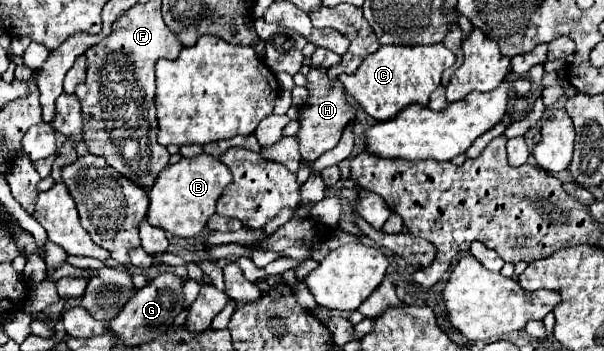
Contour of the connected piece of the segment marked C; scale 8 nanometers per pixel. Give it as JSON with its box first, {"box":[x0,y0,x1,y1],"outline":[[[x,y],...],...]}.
{"box":[339,45,455,121],"outline":[[[381,45],[371,57],[367,57],[361,67],[351,73],[351,75],[339,75],[339,81],[343,83],[345,91],[349,95],[353,95],[353,99],[365,109],[365,113],[369,113],[373,119],[377,121],[389,121],[393,119],[399,111],[403,111],[405,107],[419,103],[419,105],[427,105],[429,95],[439,87],[441,83],[441,73],[451,67],[455,63],[455,55],[443,45]]]}

